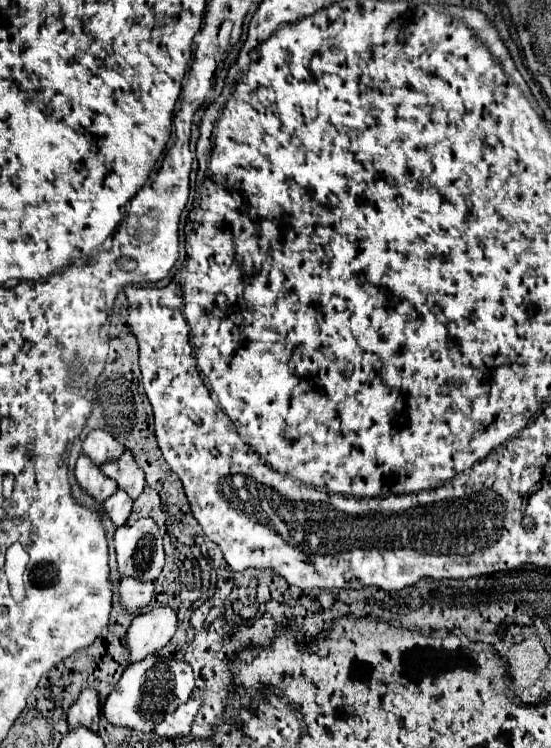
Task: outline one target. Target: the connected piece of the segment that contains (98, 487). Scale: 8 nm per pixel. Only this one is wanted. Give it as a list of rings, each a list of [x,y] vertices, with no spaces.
[[[84,454],[76,462],[76,482],[88,496],[92,496],[98,502],[104,502],[116,492],[116,482],[104,478],[104,474],[100,474],[100,468],[92,466],[92,462],[84,458]]]

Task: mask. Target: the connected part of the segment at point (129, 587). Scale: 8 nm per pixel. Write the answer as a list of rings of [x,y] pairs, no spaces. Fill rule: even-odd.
[[[122,578],[118,586],[120,606],[128,614],[134,614],[148,606],[152,598],[152,590],[154,590],[154,582],[136,582],[134,578]]]

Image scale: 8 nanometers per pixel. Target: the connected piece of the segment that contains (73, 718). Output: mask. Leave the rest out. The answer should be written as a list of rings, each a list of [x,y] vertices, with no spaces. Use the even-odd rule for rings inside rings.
[[[84,690],[68,710],[68,728],[74,730],[76,726],[84,726],[92,732],[98,732],[98,714],[98,694],[94,690]]]

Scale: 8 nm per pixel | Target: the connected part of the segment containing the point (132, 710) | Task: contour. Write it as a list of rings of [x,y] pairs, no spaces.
[[[148,656],[144,662],[138,662],[132,668],[126,668],[110,696],[102,706],[102,714],[112,726],[122,726],[138,732],[152,732],[156,724],[164,720],[166,714],[172,714],[180,704],[188,702],[194,688],[192,668],[186,662],[162,660],[158,656]]]

